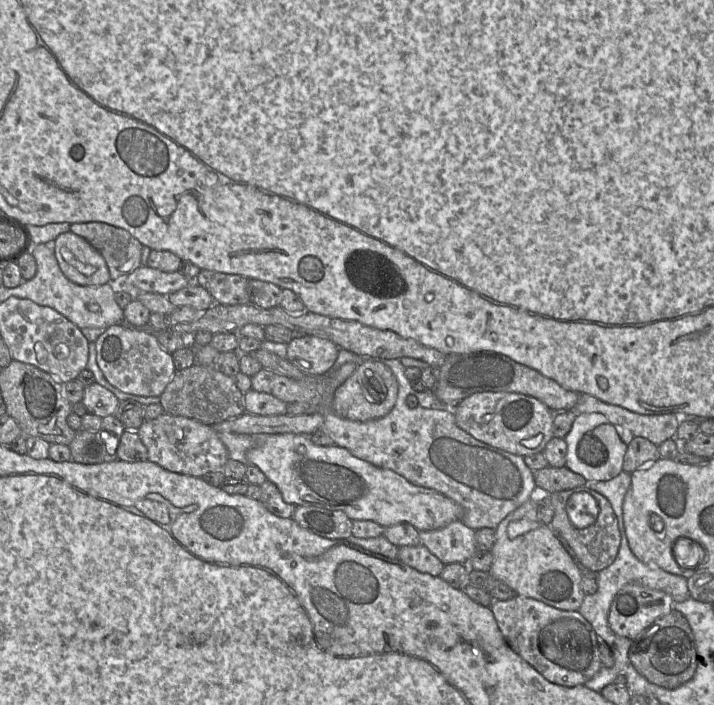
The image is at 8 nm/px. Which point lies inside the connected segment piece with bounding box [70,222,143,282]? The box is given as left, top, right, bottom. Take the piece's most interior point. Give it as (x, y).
(122, 252)

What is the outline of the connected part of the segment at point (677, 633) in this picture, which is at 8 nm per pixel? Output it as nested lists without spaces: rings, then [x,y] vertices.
[[[673,608],[658,618],[642,634],[632,640],[629,661],[650,683],[666,689],[676,689],[694,676],[698,656],[693,632],[686,617]]]

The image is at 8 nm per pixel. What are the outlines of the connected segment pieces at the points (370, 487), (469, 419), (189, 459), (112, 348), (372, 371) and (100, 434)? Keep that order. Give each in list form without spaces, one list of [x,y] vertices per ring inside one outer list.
[[[248,434],[257,437],[257,446],[247,451],[247,462],[257,466],[274,483],[283,500],[294,506],[316,506],[329,510],[341,510],[348,518],[354,520],[371,520],[384,528],[407,522],[419,532],[440,529],[463,516],[460,505],[439,492],[416,486],[401,475],[387,469],[377,467],[365,460],[353,456],[346,448],[337,445],[315,445],[304,434]]]
[[[478,392],[451,406],[456,424],[476,440],[522,456],[542,452],[553,436],[553,412],[535,397],[513,392]]]
[[[165,412],[153,420],[144,421],[137,433],[147,449],[147,460],[172,472],[202,477],[211,471],[222,471],[229,459],[218,432],[210,425],[187,417]]]
[[[123,323],[105,329],[95,342],[97,363],[105,378],[123,392],[160,397],[176,371],[172,353],[162,348],[150,328],[135,328]]]
[[[364,358],[357,363],[353,374],[335,390],[331,410],[344,419],[368,421],[389,413],[397,397],[398,382],[391,369],[379,359]]]
[[[76,431],[76,436],[68,445],[72,460],[83,464],[98,464],[117,459],[119,437],[110,431]]]

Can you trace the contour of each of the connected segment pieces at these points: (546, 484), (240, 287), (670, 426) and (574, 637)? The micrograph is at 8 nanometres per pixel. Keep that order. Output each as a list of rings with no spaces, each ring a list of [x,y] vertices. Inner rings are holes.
[[[547,466],[533,471],[533,478],[536,485],[535,494],[540,491],[546,494],[568,490],[586,485],[586,479],[574,473],[566,466]]]
[[[201,269],[196,281],[211,294],[218,304],[242,305],[251,303],[248,279],[244,276]]]
[[[580,394],[578,403],[572,409],[574,414],[601,413],[604,414],[612,424],[620,424],[628,428],[634,436],[647,438],[657,446],[665,440],[675,438],[681,418],[673,413],[662,414],[640,414],[630,411],[618,405],[606,403],[589,394]]]
[[[521,595],[493,601],[490,608],[507,644],[549,682],[566,687],[584,685],[602,668],[598,636],[578,610],[560,610]]]

